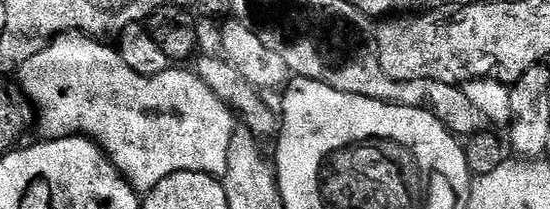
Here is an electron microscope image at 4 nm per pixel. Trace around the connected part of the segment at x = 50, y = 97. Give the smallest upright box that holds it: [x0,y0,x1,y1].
[17,33,236,193]

